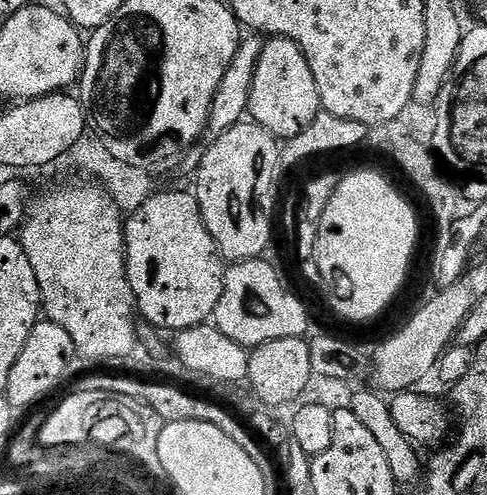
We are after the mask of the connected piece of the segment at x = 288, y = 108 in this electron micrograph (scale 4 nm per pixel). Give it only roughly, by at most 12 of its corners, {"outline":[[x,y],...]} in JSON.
{"outline":[[268,39],[250,119],[286,142],[320,111],[301,46]]}

